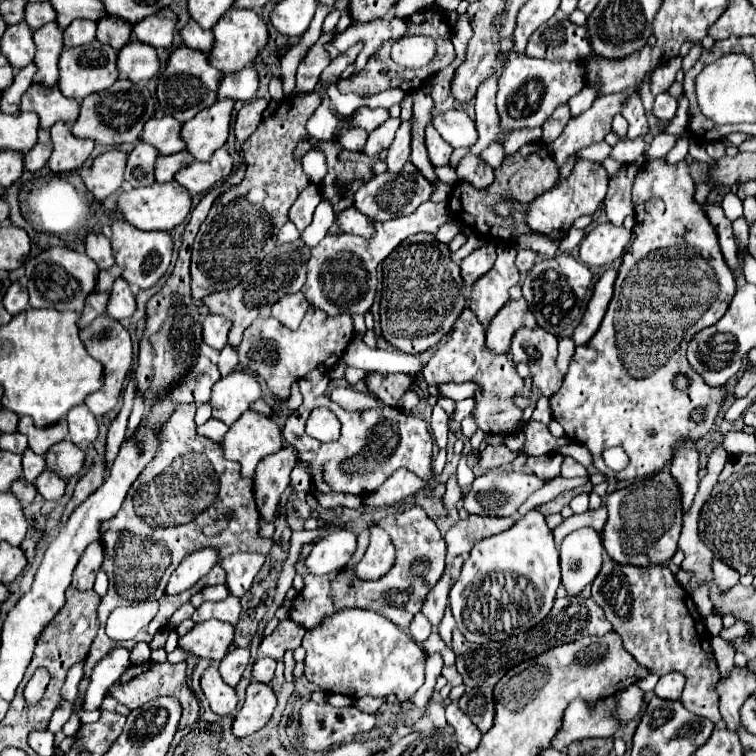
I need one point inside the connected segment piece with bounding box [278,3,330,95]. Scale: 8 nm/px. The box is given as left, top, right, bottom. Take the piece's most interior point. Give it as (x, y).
(289, 63)

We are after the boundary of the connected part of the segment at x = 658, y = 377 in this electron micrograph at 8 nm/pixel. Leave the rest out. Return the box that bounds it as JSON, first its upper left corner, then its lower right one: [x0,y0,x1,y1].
[550,159,736,481]

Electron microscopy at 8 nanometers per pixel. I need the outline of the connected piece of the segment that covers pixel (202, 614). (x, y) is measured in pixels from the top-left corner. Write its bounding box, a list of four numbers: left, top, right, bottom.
[192,595,240,625]

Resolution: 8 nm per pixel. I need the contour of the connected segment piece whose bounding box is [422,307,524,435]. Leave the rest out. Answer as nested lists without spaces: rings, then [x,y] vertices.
[[[468,307],[456,319],[448,341],[438,345],[436,353],[426,363],[422,375],[428,385],[440,385],[448,381],[454,381],[454,383],[474,381],[478,385],[478,391],[474,393],[476,407],[472,409],[472,417],[476,419],[478,429],[482,429],[484,433],[514,435],[522,431],[524,427],[522,409],[514,403],[514,397],[524,387],[524,379],[516,373],[516,363],[510,361],[506,355],[488,353],[486,327],[480,325],[476,315]]]

